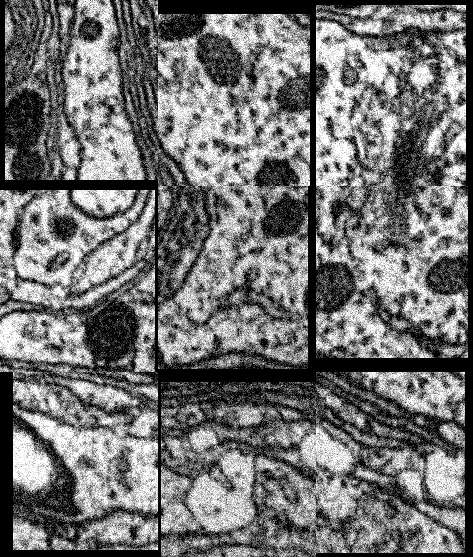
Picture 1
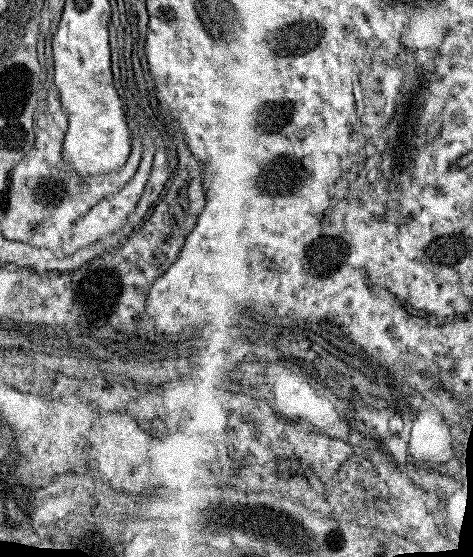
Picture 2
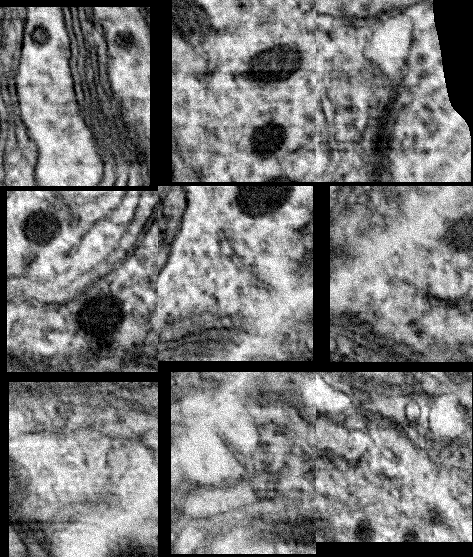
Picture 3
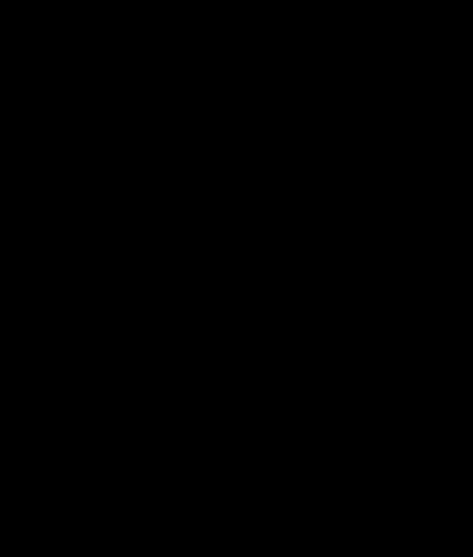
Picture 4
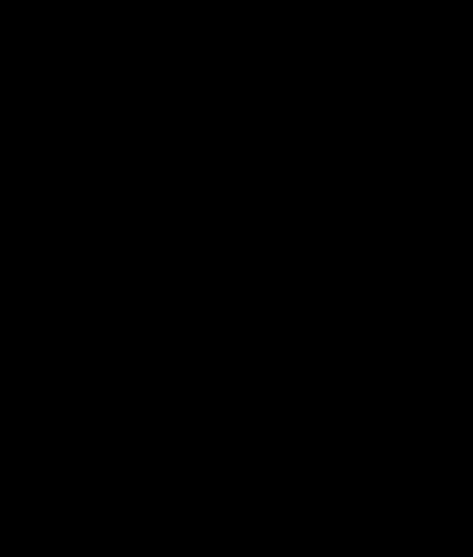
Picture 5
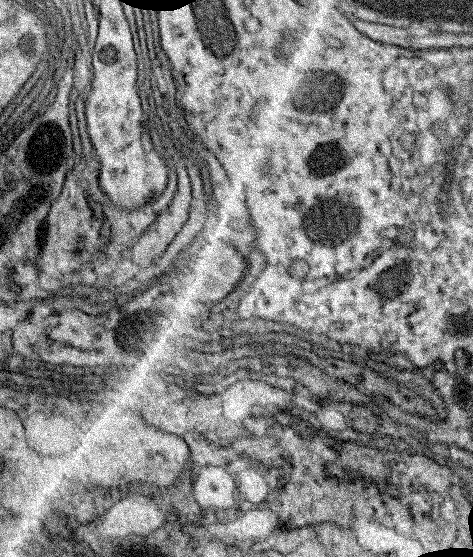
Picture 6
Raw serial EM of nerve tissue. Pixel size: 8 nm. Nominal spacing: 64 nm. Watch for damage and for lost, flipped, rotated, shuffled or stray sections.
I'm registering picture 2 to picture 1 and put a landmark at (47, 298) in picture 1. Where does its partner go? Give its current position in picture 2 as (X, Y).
(33, 261)

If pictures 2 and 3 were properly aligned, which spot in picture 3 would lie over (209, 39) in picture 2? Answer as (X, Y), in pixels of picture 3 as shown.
(190, 49)

